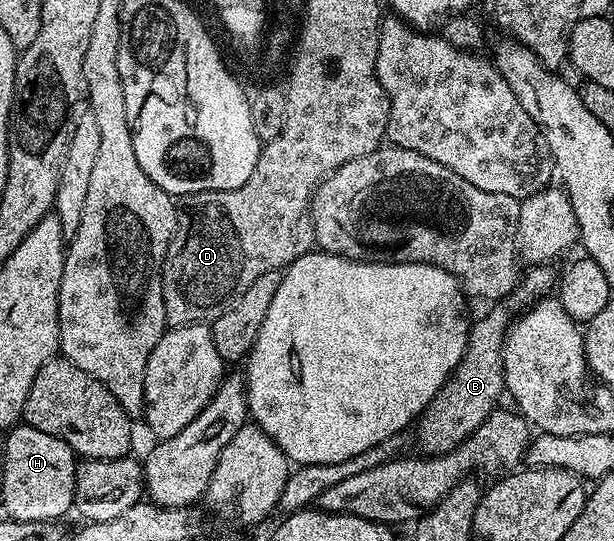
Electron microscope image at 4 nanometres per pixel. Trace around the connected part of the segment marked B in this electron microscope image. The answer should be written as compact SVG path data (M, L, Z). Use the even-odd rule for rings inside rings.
M537 263L524 272L520 285L514 292L508 294L505 303L494 304L481 319L472 322L467 349L451 373L449 380L443 384L441 391L427 405L426 410L418 418L415 439L420 449L428 456L439 456L449 453L473 433L485 421L489 414L500 404L501 395L504 396L504 339L513 319L513 313L526 310L548 296L557 281L552 266Z

